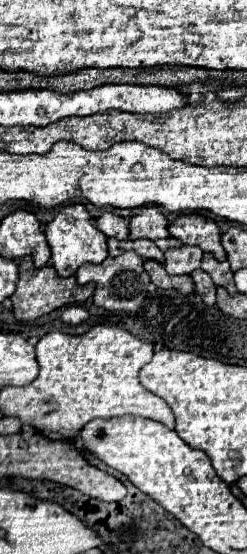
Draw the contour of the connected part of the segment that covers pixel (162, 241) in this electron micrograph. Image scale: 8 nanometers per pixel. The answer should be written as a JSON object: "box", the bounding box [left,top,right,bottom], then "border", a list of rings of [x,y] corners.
{"box":[130,206,182,252],"border":[[[150,206],[130,218],[130,238],[154,240],[162,252],[166,252],[168,248],[180,248],[182,242],[178,238],[172,238],[168,234],[166,226],[168,226],[168,222],[166,222],[164,214],[158,208]]]}

